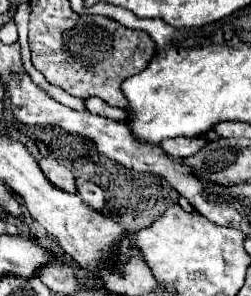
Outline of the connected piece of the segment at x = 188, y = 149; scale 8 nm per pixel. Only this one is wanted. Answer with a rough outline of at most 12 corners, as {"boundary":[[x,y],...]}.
{"boundary":[[174,138],[162,142],[168,156],[182,160],[208,144],[204,138]]}

